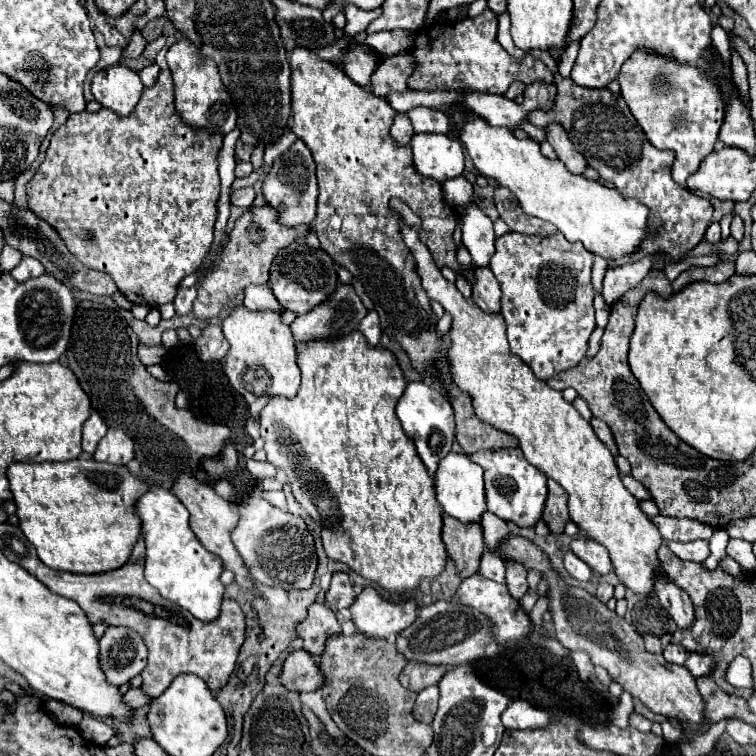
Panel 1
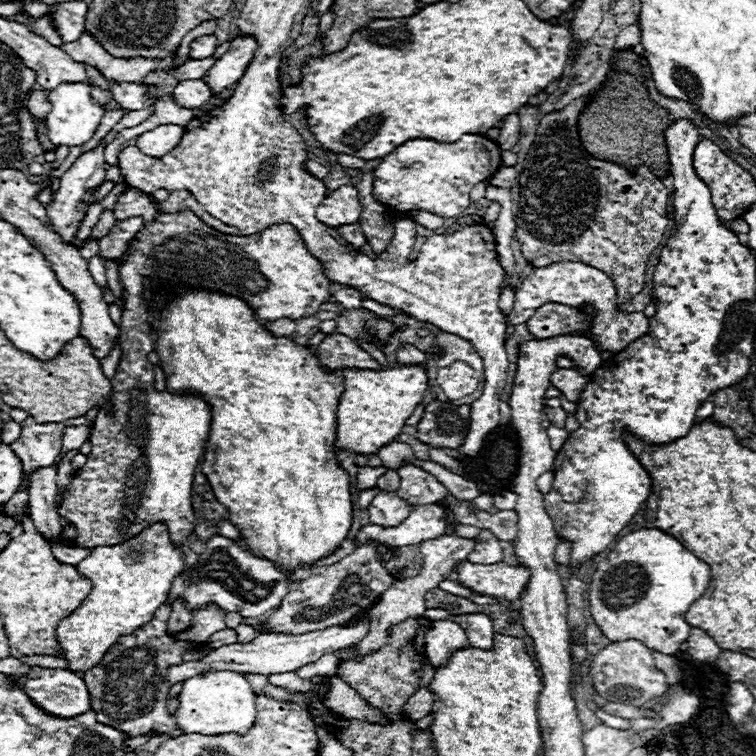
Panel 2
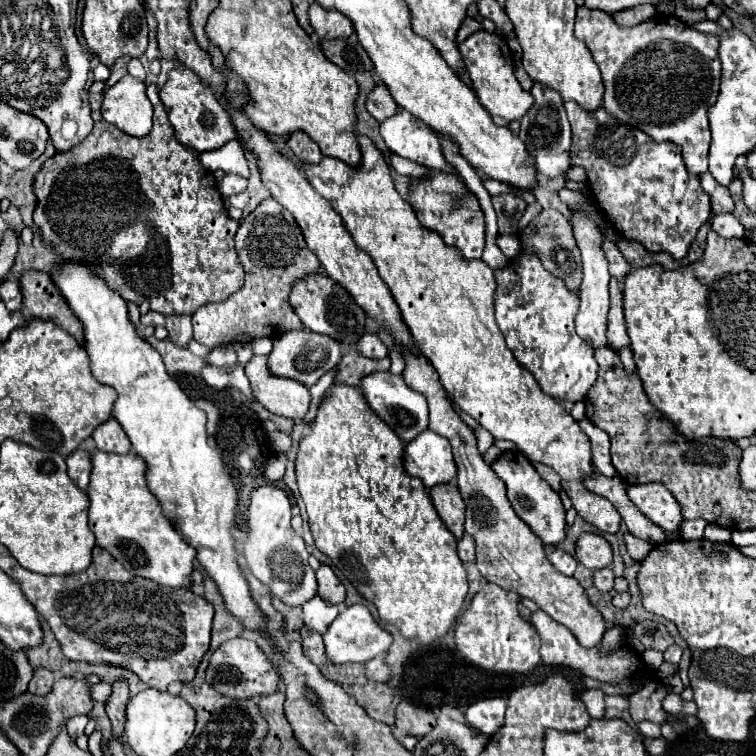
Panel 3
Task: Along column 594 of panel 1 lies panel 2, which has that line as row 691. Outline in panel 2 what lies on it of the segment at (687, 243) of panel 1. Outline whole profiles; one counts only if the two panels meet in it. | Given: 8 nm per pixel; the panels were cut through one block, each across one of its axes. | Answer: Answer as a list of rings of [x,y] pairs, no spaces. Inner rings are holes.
[[[168,604],[160,606],[156,616],[146,626],[128,636],[120,636],[120,640],[112,644],[102,660],[82,674],[92,696],[92,710],[98,714],[96,720],[120,730],[128,738],[146,736],[150,732],[154,732],[156,736],[170,734],[170,738],[184,734],[178,728],[174,714],[168,714],[168,692],[172,688],[166,676],[168,668],[174,664],[182,664],[182,656],[186,652],[200,648],[214,632],[226,628],[226,612],[216,604],[192,612],[190,626],[182,632],[168,632],[170,612],[172,608]]]

